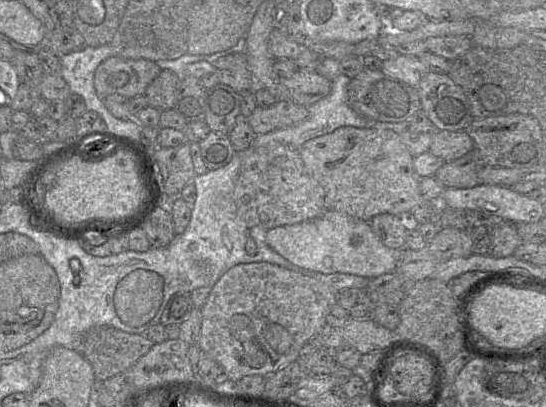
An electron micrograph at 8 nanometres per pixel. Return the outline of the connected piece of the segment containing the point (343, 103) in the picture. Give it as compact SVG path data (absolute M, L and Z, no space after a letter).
M341 73L332 80L332 88L330 93L323 99L311 104L307 107L308 115L301 122L289 127L276 129L274 131L257 135L253 140L252 147L265 147L275 146L279 144L287 145L292 149L299 149L305 142L333 132L334 130L344 127L352 126L357 128L375 128L392 130L398 134L408 131L408 121L404 122L383 122L376 121L367 117L364 117L354 111L347 103L347 86L351 79L345 74Z

